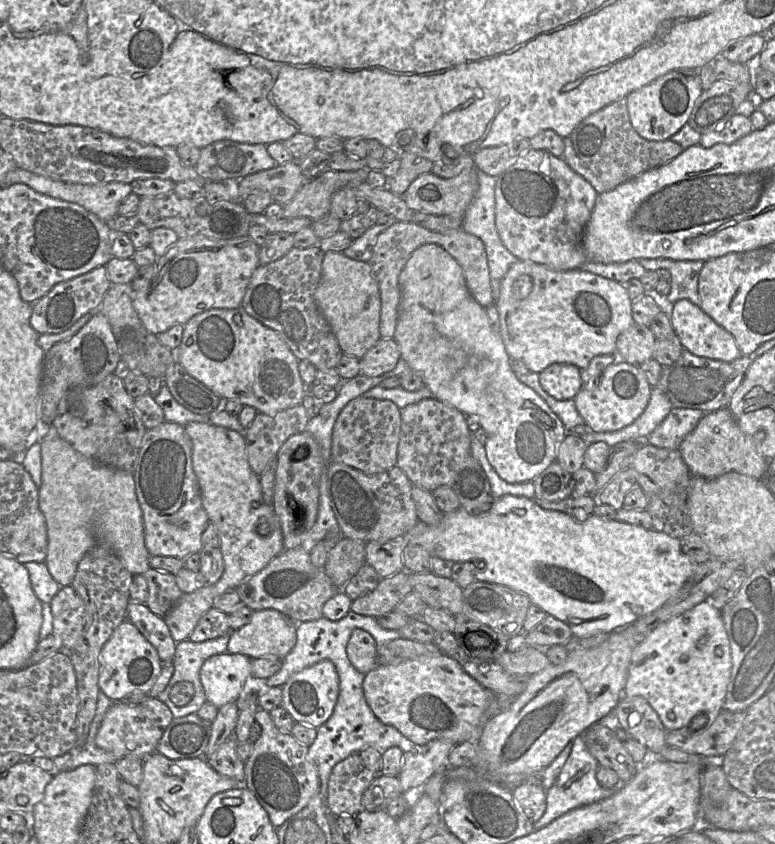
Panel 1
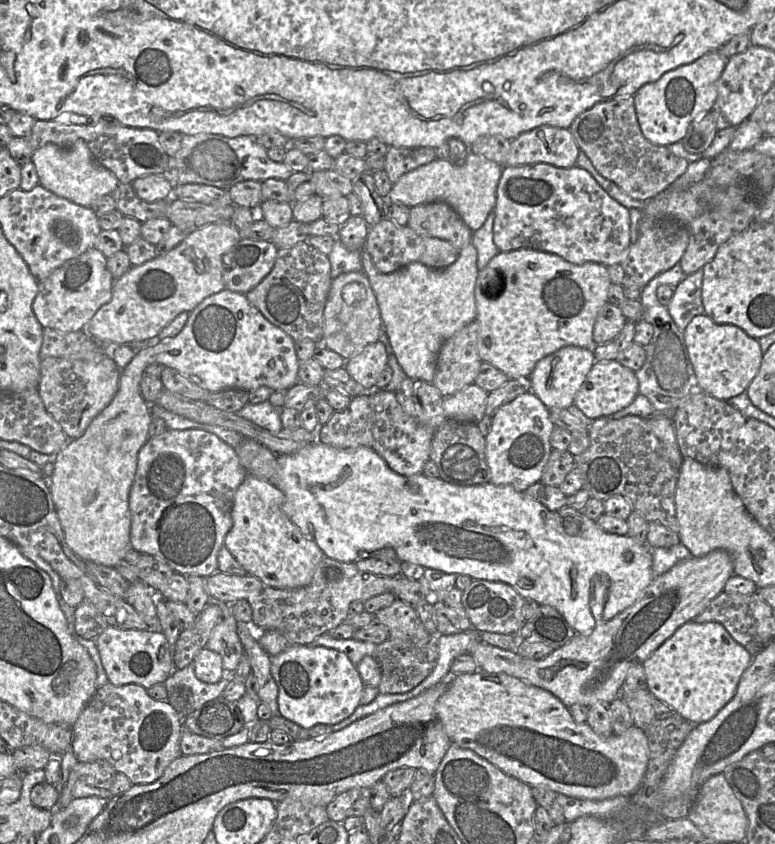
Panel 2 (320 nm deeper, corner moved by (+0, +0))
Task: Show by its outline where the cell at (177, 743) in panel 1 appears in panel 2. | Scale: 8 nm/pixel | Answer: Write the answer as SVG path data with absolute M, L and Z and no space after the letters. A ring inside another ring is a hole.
M223 696L187 715L182 725L185 730L215 740L236 734L247 726L236 703Z

